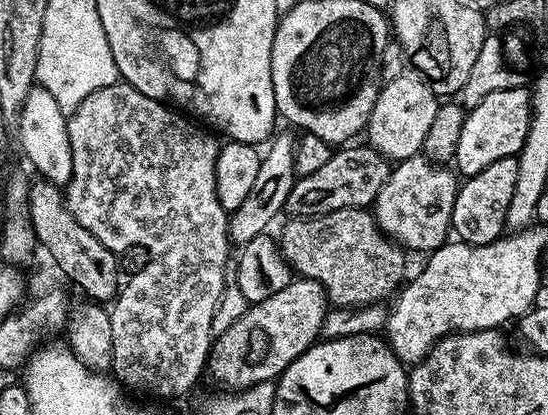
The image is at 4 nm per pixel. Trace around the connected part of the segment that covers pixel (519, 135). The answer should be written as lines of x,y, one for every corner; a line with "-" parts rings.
526,87
488,93
480,105
467,110
464,129
460,129
460,145
456,145
453,158
453,162
458,163
457,174
469,177
480,173
480,169
488,169
488,165
492,165
492,161
500,161
500,157
517,156
528,137
529,124
530,91

